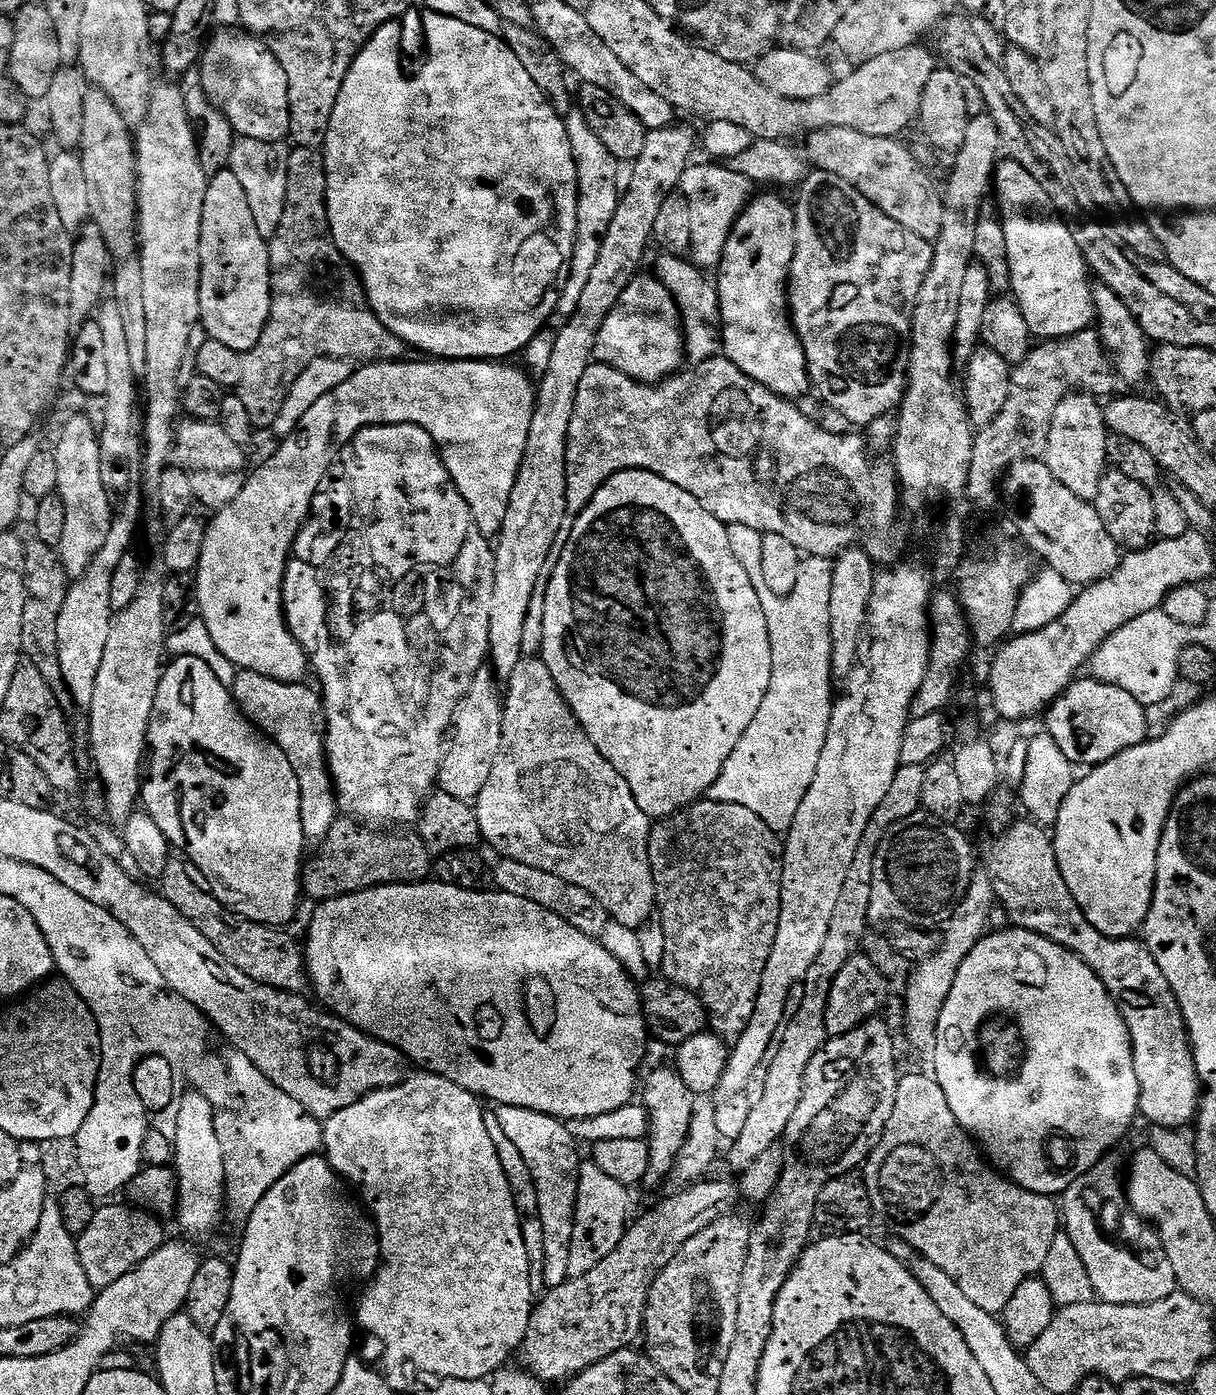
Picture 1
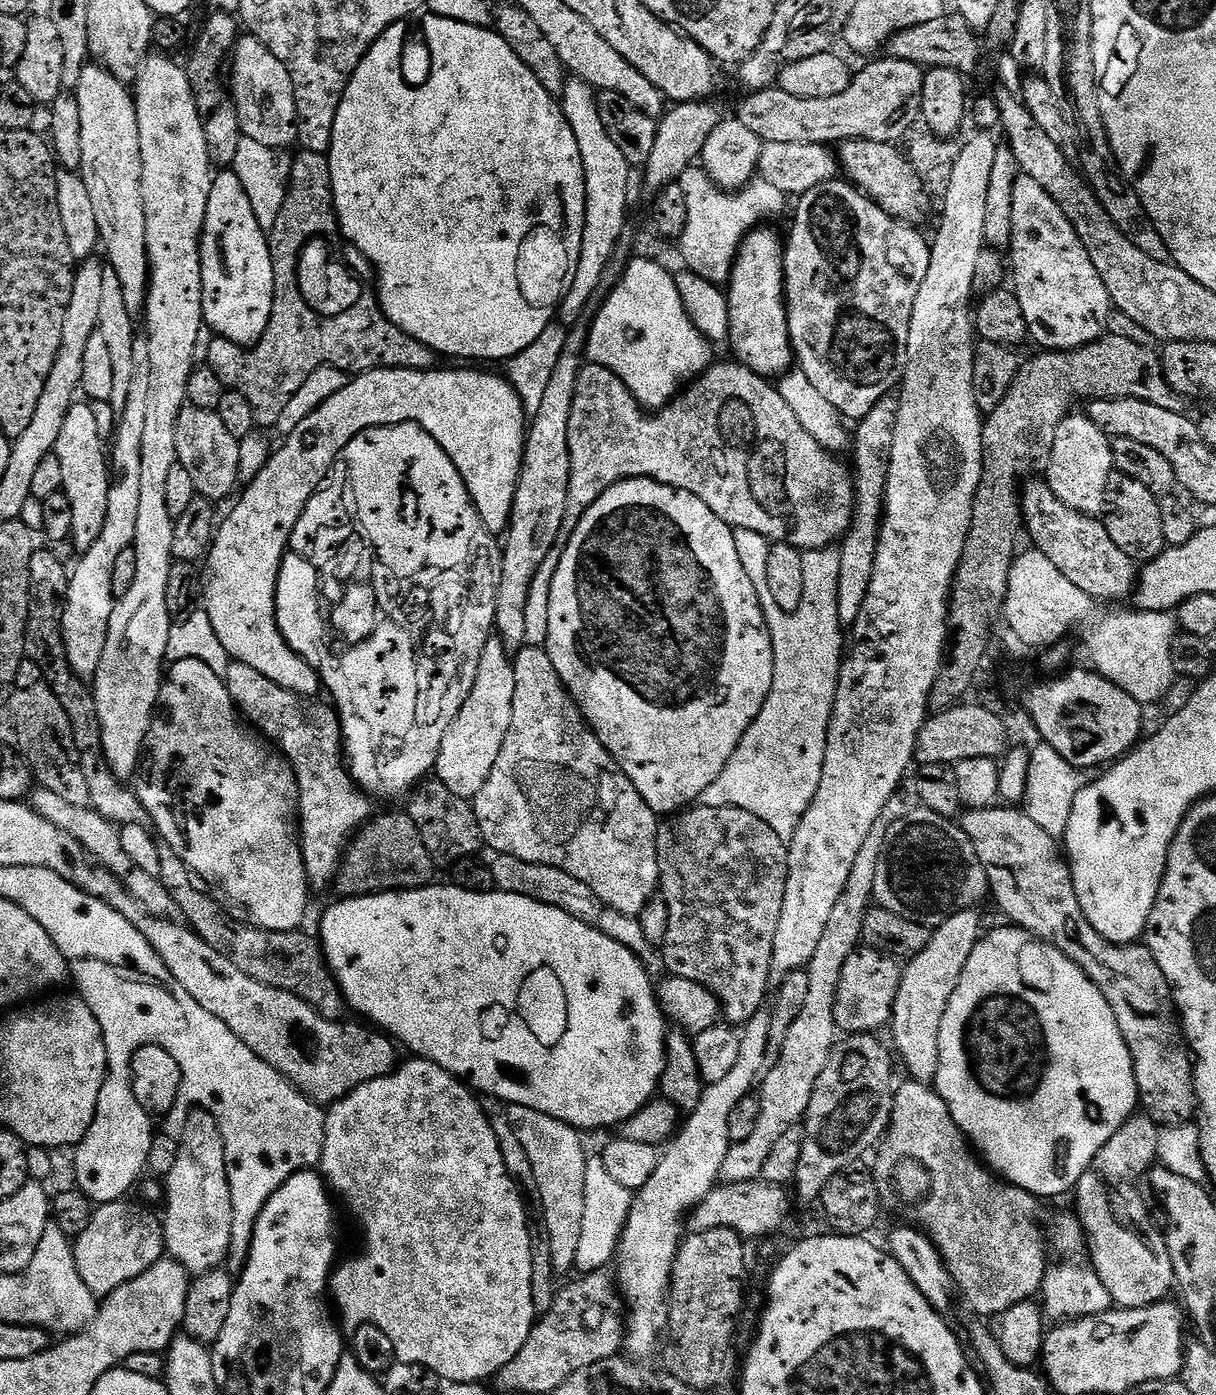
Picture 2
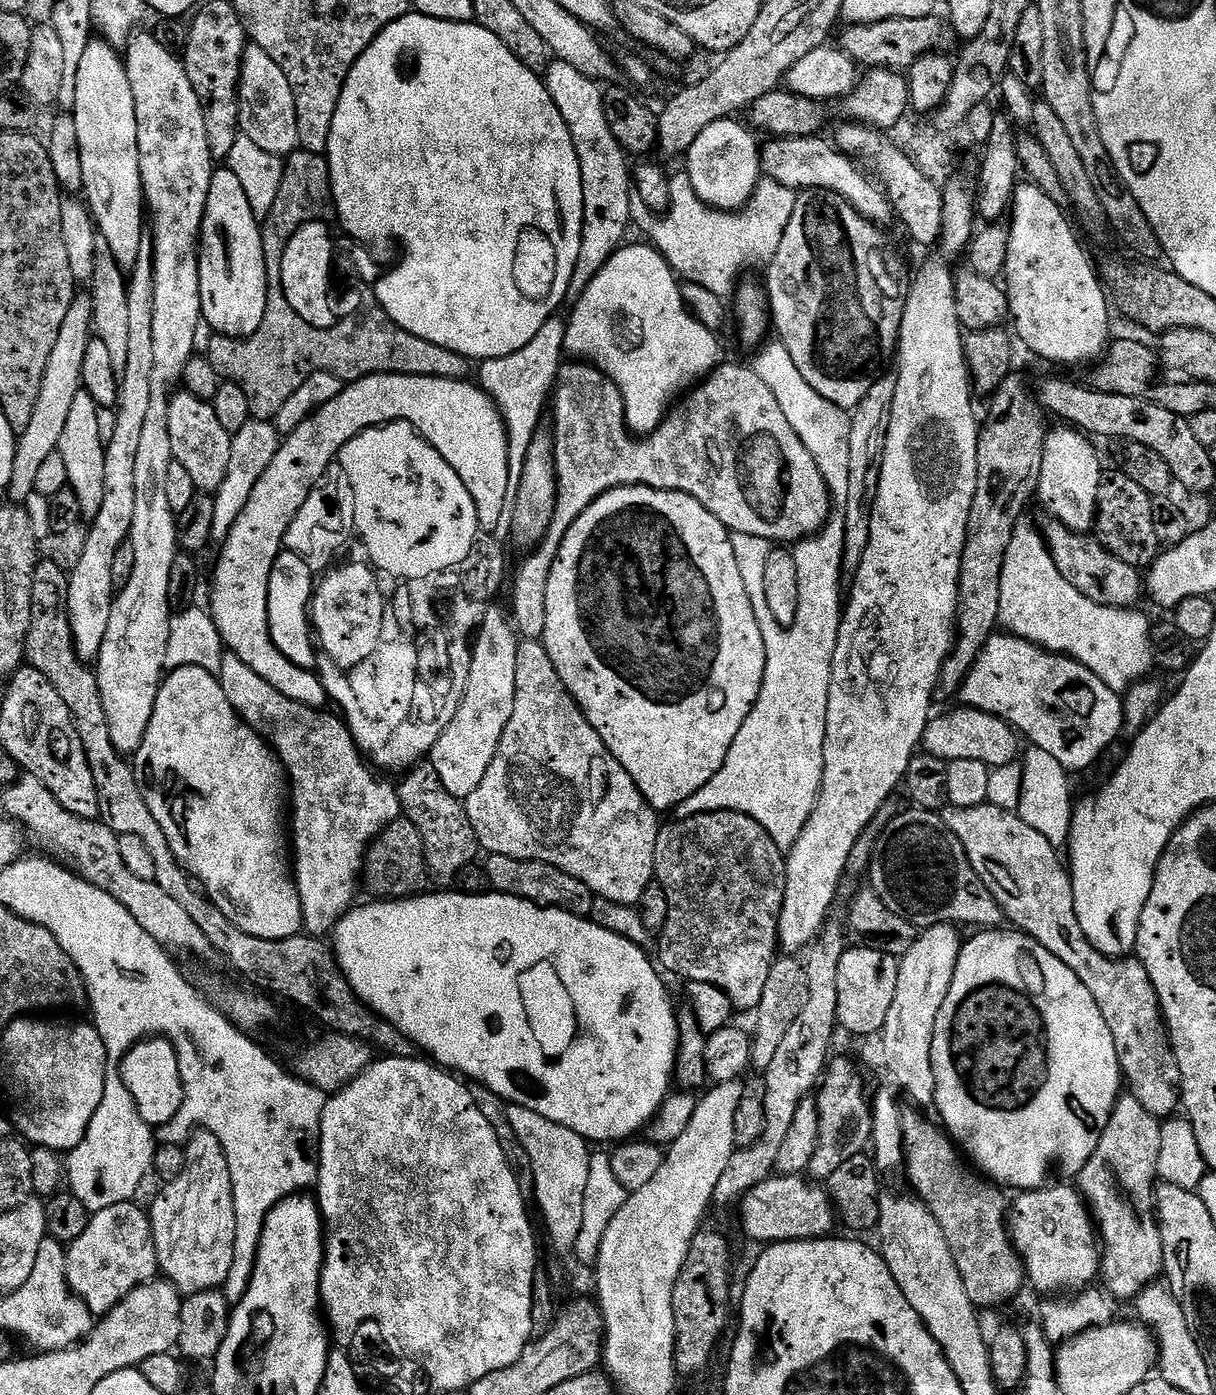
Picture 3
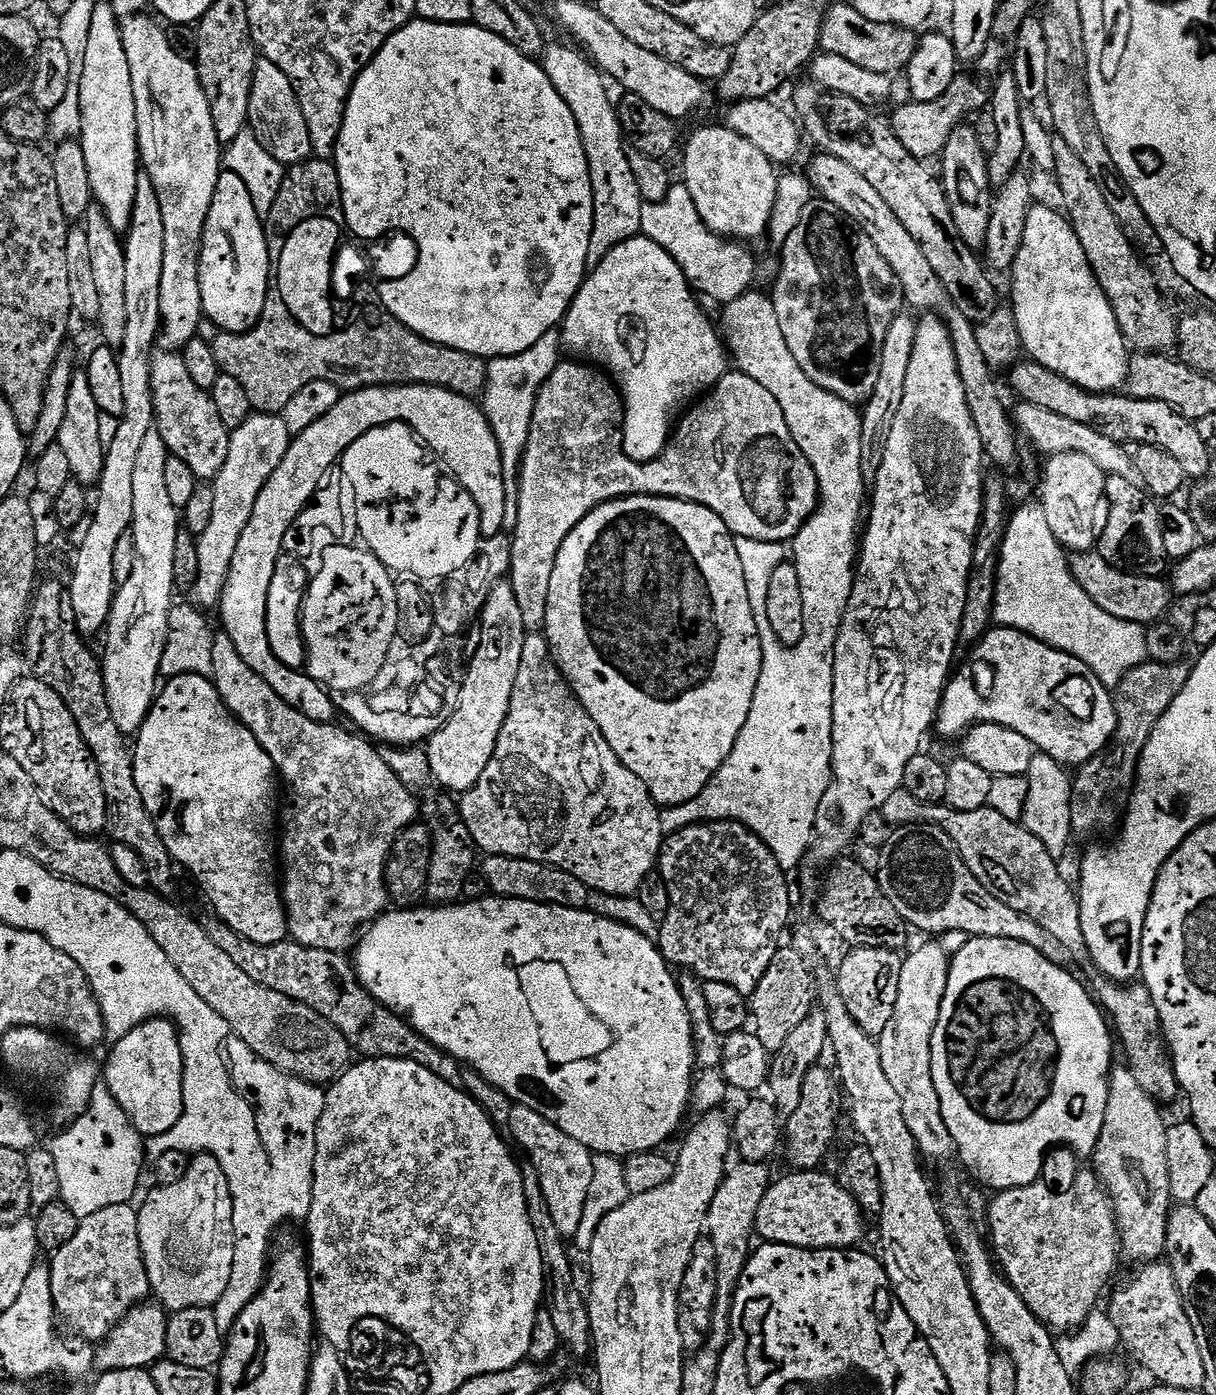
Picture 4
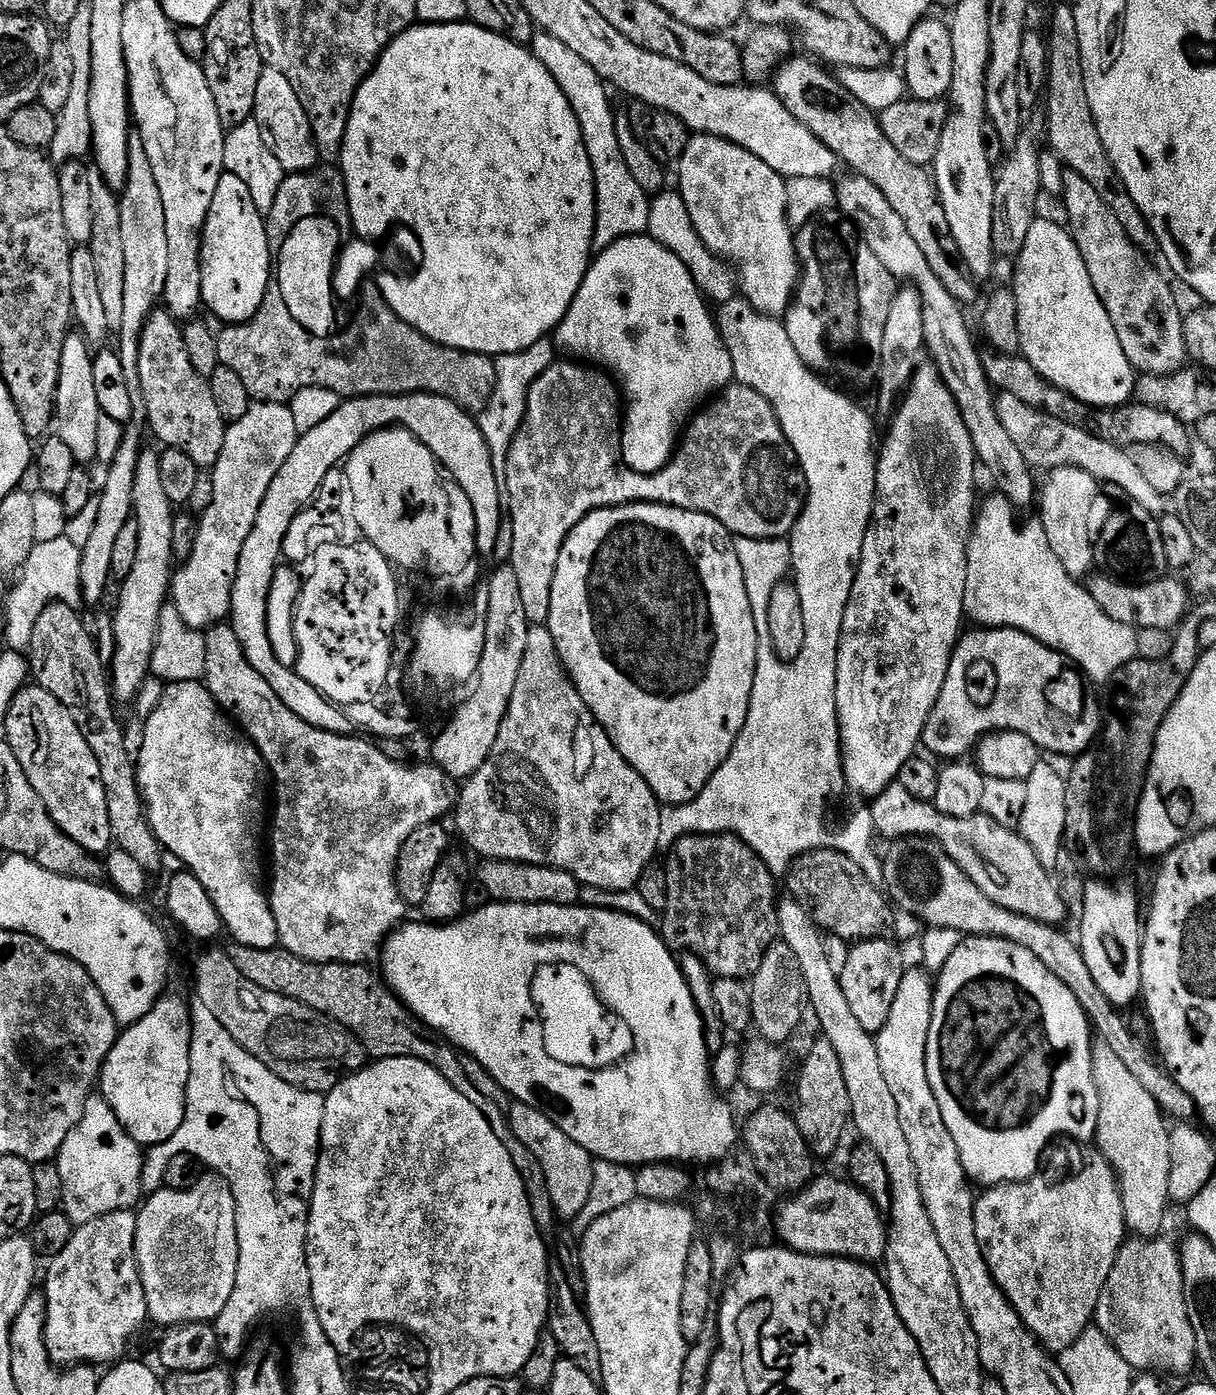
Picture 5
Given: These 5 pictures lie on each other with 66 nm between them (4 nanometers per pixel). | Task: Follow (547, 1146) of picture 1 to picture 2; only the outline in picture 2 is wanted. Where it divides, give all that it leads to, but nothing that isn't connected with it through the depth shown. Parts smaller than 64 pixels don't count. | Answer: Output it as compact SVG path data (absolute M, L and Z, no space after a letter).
M507 1105L506 1115L511 1131L516 1131L516 1140L532 1167L532 1176L536 1179L536 1192L540 1195L540 1208L544 1211L544 1228L548 1231L552 1268L556 1272L571 1273L575 1267L578 1234L581 1233L586 1162L589 1158L589 1153L584 1152L584 1144L580 1141L581 1133L561 1120L526 1106Z

